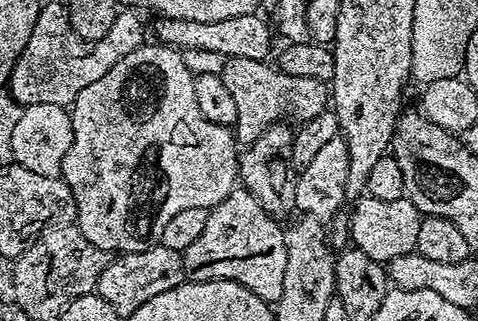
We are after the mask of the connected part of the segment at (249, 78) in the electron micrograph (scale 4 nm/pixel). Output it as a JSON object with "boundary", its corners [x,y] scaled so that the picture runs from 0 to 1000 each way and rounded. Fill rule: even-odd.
{"boundary":[[[525,178],[473,181],[458,224],[467,265],[492,315],[492,430],[498,449],[531,445],[567,383],[594,374],[596,358],[655,371],[684,333],[684,283],[674,249],[621,240],[582,215],[569,193]]]}

